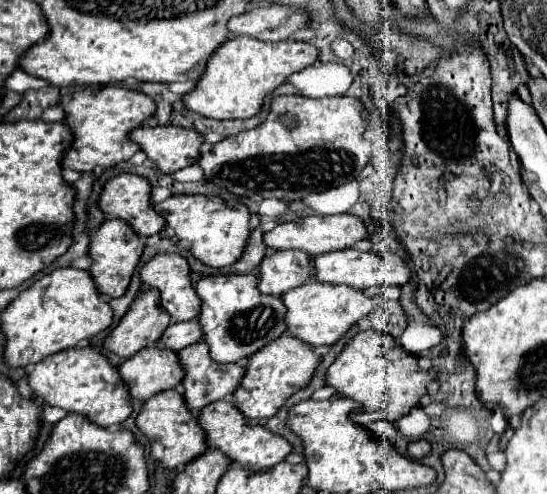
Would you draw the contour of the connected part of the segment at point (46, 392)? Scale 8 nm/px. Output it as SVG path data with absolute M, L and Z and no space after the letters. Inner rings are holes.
M71 348L57 352L35 364L27 380L35 396L41 398L45 404L83 414L91 422L105 428L125 422L133 412L127 384L123 384L123 378L119 376L117 368L111 366L101 352L87 352L87 348Z

